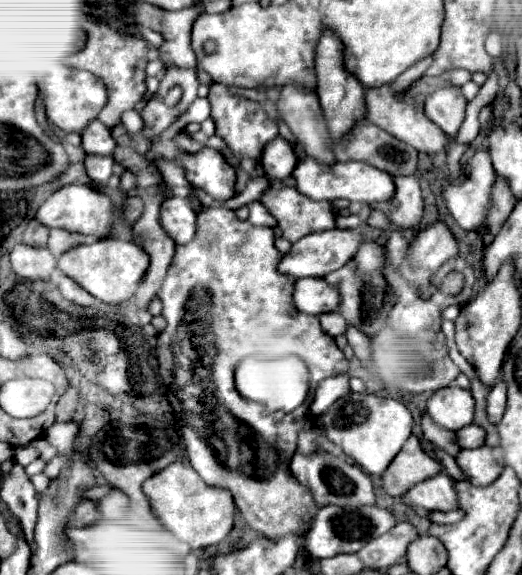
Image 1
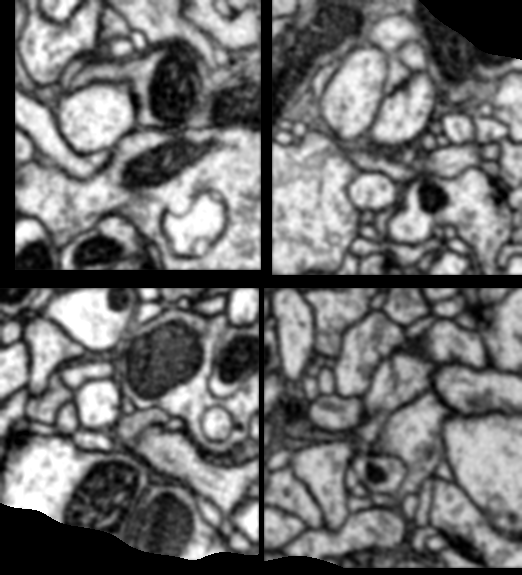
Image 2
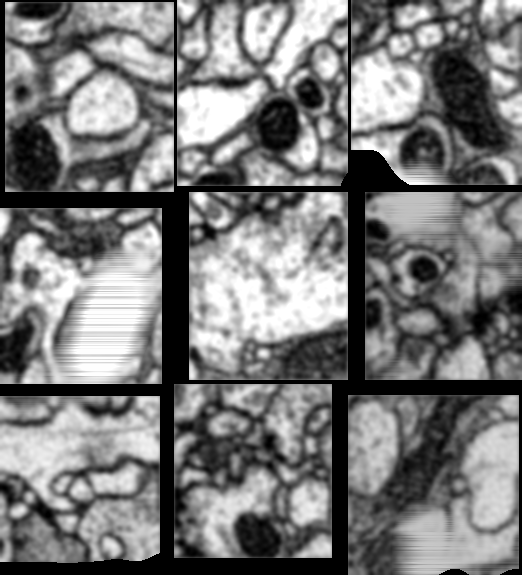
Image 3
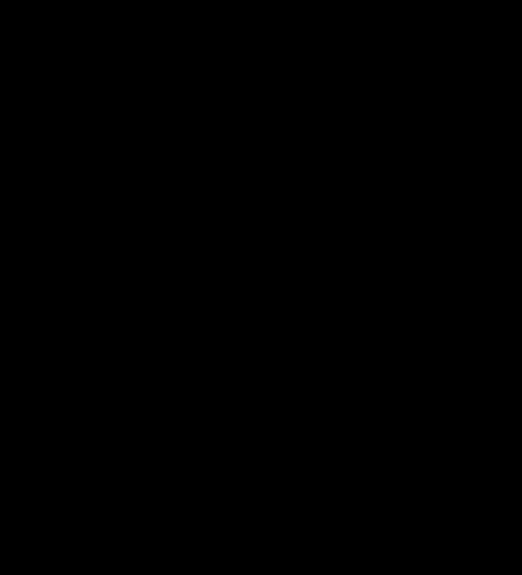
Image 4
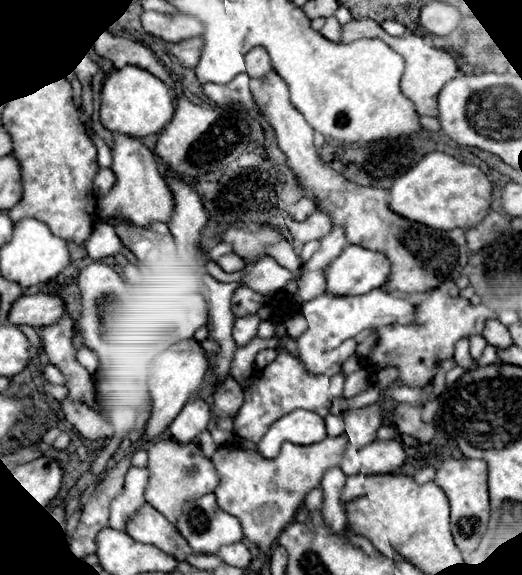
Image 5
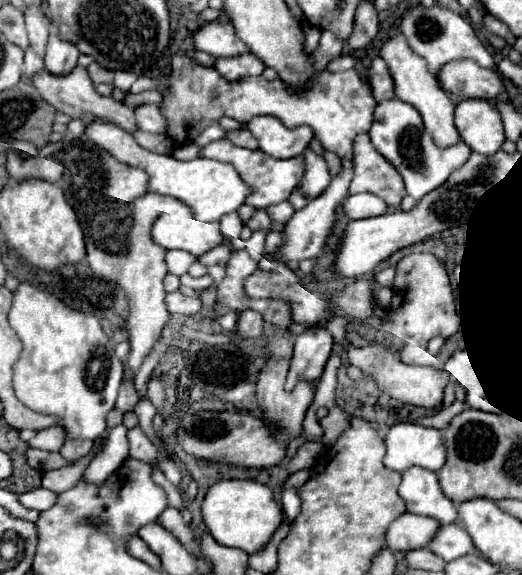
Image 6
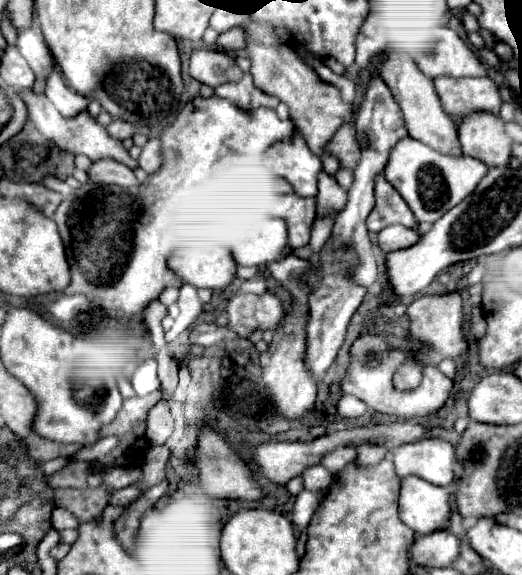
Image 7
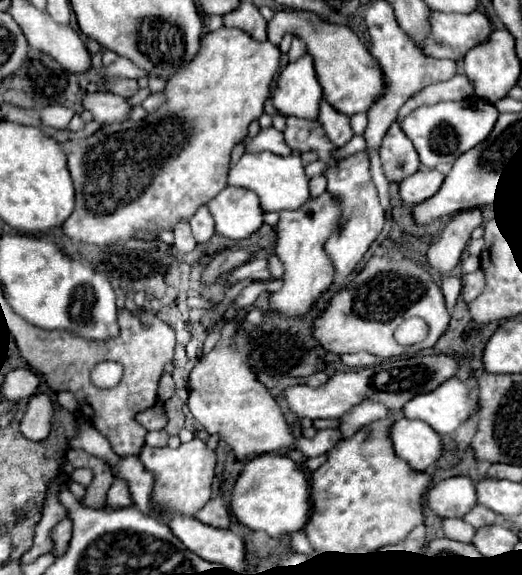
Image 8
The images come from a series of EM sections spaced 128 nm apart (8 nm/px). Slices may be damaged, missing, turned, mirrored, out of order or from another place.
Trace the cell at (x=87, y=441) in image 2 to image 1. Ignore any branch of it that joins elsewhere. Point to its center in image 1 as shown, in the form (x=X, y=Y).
(x=496, y=398)

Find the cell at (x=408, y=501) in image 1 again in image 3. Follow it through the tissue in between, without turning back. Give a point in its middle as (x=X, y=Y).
(x=262, y=22)

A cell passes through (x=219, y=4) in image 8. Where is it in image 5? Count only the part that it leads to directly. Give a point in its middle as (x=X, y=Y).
(x=383, y=456)

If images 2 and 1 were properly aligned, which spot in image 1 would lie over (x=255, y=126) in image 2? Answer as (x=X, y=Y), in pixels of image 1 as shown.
(x=163, y=352)

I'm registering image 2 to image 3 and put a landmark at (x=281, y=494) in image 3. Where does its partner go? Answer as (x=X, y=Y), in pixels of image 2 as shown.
(x=396, y=217)

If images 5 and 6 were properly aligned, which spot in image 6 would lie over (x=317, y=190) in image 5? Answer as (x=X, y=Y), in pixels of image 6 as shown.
(x=146, y=313)

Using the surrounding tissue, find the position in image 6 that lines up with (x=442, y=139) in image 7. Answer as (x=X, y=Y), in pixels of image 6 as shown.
(x=431, y=110)

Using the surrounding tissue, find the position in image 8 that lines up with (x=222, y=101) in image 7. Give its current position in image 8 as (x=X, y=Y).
(x=232, y=44)

